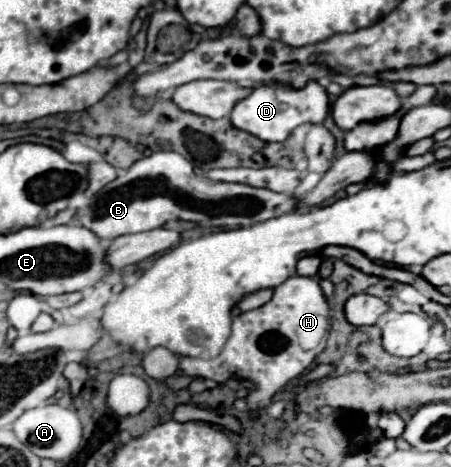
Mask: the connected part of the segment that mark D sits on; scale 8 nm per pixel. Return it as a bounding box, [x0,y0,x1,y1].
[230,83,328,141]

